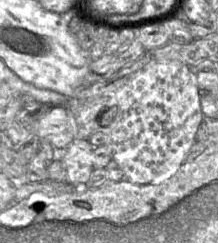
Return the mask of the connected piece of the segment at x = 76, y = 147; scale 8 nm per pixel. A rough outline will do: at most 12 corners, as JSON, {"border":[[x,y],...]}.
{"border":[[74,139],[62,163],[67,183],[86,186],[93,171],[88,139]]}

